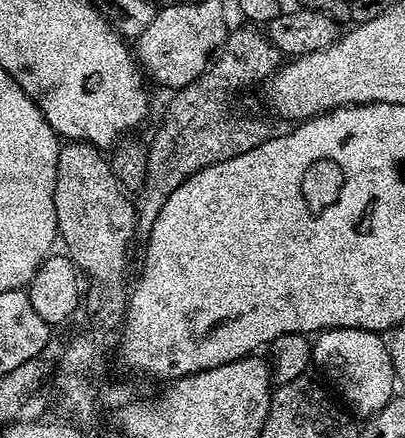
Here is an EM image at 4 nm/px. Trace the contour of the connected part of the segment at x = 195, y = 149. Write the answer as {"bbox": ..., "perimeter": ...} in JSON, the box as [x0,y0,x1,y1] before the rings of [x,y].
{"bbox":[134,24,281,236],"perimeter":[[[244,24],[241,30],[233,29],[229,33],[222,49],[198,80],[171,95],[164,119],[148,146],[144,186],[134,194],[137,235],[146,236],[151,232],[154,220],[158,220],[158,212],[162,212],[162,204],[170,200],[170,192],[186,184],[194,172],[242,156],[242,152],[250,152],[250,148],[258,148],[258,144],[267,140],[270,136],[267,124],[256,118],[248,119],[244,114],[232,115],[232,102],[228,98],[242,93],[247,86],[271,79],[281,65],[280,50],[269,40],[267,33],[255,25]]]}

